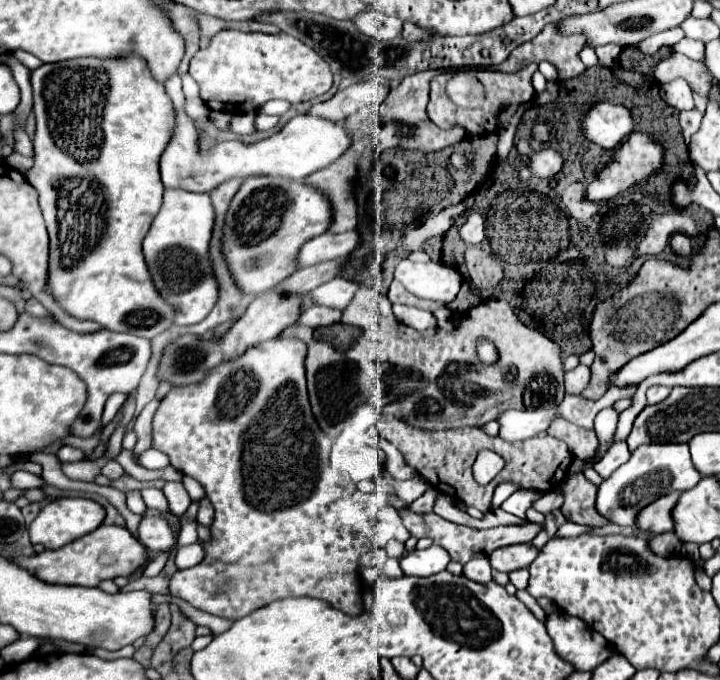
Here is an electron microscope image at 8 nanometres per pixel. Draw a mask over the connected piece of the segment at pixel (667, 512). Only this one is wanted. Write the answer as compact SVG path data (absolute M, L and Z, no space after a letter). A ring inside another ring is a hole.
M673 491L661 499L657 499L655 503L647 505L641 513L639 513L639 519L637 519L637 525L645 531L651 531L655 535L661 535L661 533L667 533L673 529L673 507L677 505L677 499L679 499L679 491Z

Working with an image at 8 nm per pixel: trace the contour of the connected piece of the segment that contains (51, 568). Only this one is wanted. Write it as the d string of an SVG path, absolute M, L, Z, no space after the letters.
M101 525L95 531L63 545L55 551L43 551L33 557L15 557L15 561L27 571L35 573L45 583L73 583L97 587L105 579L129 577L133 571L147 563L145 547L131 535L127 527L121 525Z

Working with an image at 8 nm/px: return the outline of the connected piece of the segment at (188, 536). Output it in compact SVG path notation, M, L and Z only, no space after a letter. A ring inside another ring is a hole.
M185 515L177 517L179 521L179 547L183 545L191 545L197 541L197 521L195 519L187 519Z

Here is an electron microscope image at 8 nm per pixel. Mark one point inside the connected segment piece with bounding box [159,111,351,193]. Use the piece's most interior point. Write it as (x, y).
(307, 143)

